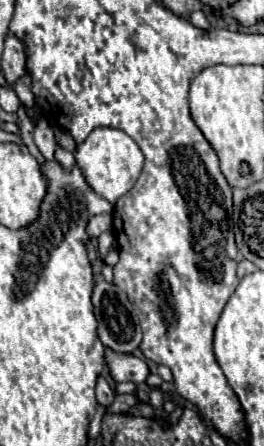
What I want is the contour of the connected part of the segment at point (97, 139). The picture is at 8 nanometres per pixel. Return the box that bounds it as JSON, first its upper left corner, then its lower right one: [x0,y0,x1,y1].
[76,127,144,205]

